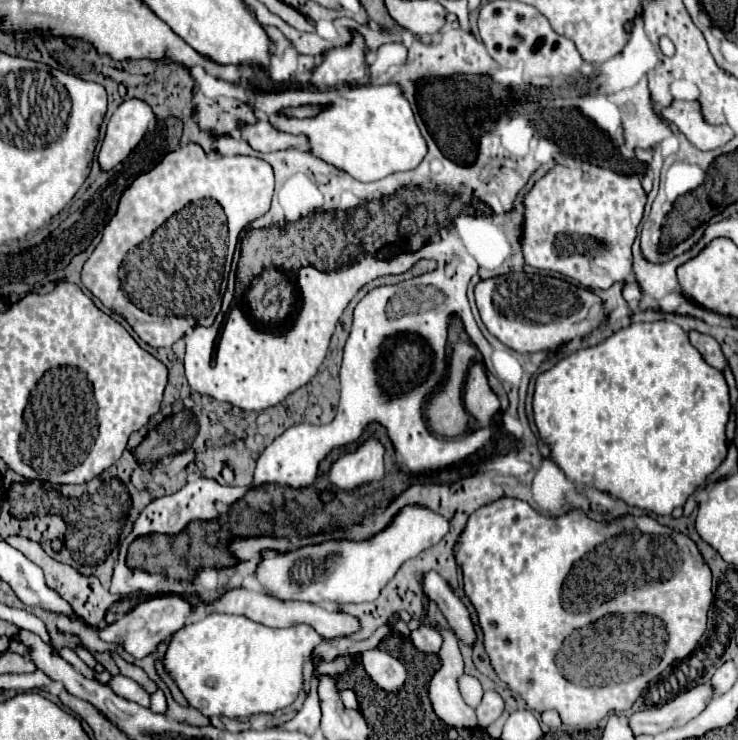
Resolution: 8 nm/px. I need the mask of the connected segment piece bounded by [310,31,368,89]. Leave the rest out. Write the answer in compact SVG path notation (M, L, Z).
M352 31L352 41L344 47L334 47L324 53L320 67L312 71L312 83L318 89L344 83L358 83L368 73L364 37Z

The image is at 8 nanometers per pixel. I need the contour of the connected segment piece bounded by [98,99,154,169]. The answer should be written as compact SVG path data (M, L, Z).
M128 99L120 103L108 121L106 137L98 153L102 169L112 169L122 163L144 137L150 121L154 121L154 113L146 101Z

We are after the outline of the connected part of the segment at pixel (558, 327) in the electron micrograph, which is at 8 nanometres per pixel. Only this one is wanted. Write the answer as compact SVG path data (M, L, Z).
M520 271L484 279L474 287L474 297L486 329L518 353L538 353L554 349L574 337L584 339L608 321L600 297L592 289L576 287L552 275Z

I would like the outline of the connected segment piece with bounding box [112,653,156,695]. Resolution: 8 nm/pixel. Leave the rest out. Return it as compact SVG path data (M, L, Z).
M116 653L112 655L114 657L114 661L116 661L116 665L118 665L118 669L120 669L120 673L124 675L124 677L130 677L130 679L134 679L148 695L152 695L154 691L156 691L156 685L148 679L148 675L140 669L140 667L136 667L136 665L130 665L130 663L126 663L124 659L120 659Z

